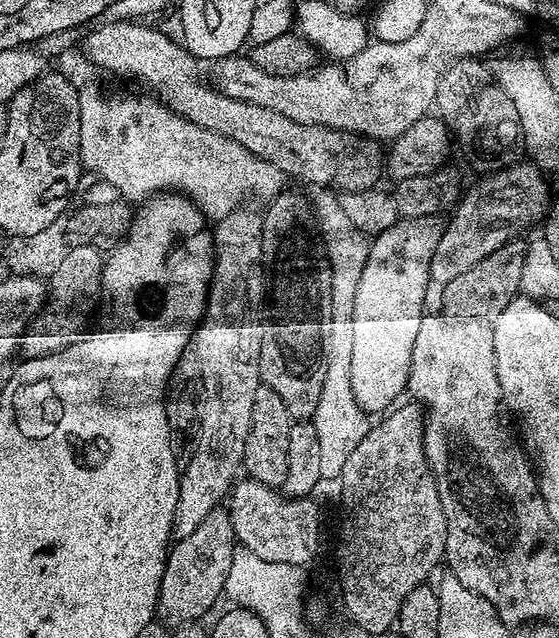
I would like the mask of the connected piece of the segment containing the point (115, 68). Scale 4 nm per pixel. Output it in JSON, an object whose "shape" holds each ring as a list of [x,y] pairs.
{"shape":[[[122,19],[116,23],[108,23],[106,21],[100,22],[98,25],[92,26],[91,32],[86,32],[85,38],[81,43],[81,51],[87,54],[87,59],[91,63],[96,63],[103,71],[112,71],[115,75],[124,75],[127,79],[136,79],[139,83],[148,83],[155,92],[153,92],[154,98],[163,103],[173,113],[179,114],[181,118],[188,119],[194,125],[199,125],[203,129],[209,129],[213,133],[221,133],[221,137],[229,137],[232,141],[237,141],[237,145],[245,145],[245,149],[249,149],[249,153],[253,153],[257,157],[261,157],[261,161],[269,161],[269,165],[277,165],[277,169],[283,171],[284,176],[290,177],[291,175],[295,179],[300,179],[303,183],[312,183],[312,188],[315,189],[334,189],[336,192],[342,193],[345,191],[370,191],[376,186],[375,183],[379,178],[384,178],[385,175],[385,151],[376,140],[368,139],[365,135],[352,135],[349,131],[335,131],[332,127],[318,127],[317,125],[301,125],[297,121],[289,121],[289,117],[281,117],[281,113],[273,113],[273,109],[265,109],[261,105],[253,105],[252,103],[246,103],[240,99],[234,99],[229,97],[225,93],[221,93],[219,88],[207,83],[199,76],[199,67],[201,67],[200,60],[196,59],[182,42],[170,39],[163,31],[158,31],[155,27],[146,27],[148,24],[143,21],[128,21]]]}

